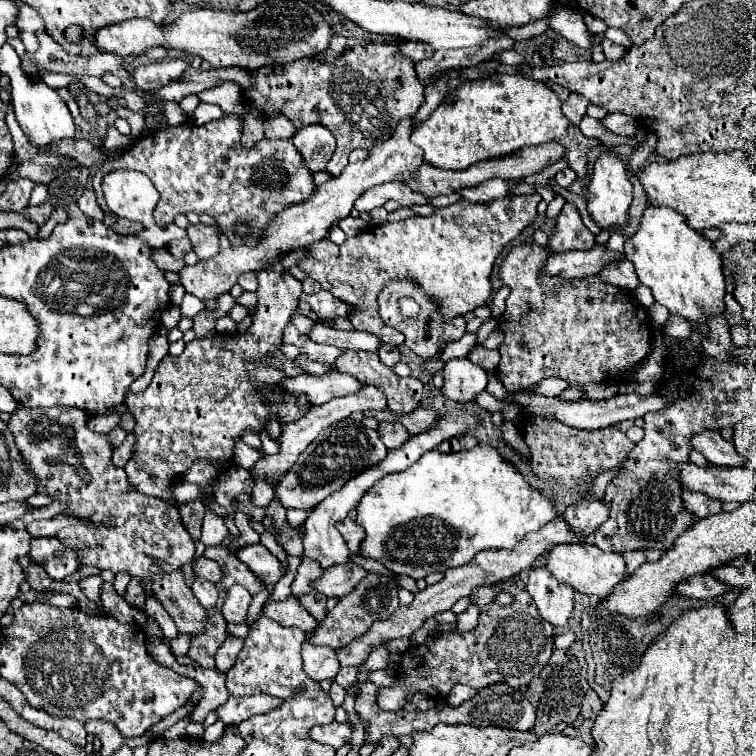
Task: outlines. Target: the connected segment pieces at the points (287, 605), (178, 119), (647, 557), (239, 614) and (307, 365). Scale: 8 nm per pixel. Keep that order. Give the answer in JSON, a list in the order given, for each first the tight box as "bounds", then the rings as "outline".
[{"bounds":[263,597,317,633],"outline":[[[289,597],[287,601],[269,601],[263,615],[285,627],[299,627],[305,633],[311,633],[317,627],[317,621],[309,615],[305,607],[301,607],[295,597]]]},{"bounds":[151,103,187,125],"outline":[[[151,103],[151,105],[159,105],[163,107],[163,115],[167,117],[169,125],[177,125],[177,123],[187,123],[187,113],[181,111],[179,103]]]},{"bounds":[623,551,663,573],"outline":[[[627,551],[627,553],[623,553],[629,573],[635,573],[643,565],[643,561],[657,561],[661,555],[663,555],[661,551]]]},{"bounds":[223,585,251,623],"outline":[[[233,585],[227,591],[227,601],[223,605],[223,617],[227,623],[245,623],[247,609],[251,605],[251,595],[241,585]]]},{"bounds":[295,355,329,373],"outline":[[[299,355],[297,359],[295,359],[295,363],[299,363],[303,369],[307,369],[309,373],[327,373],[329,371],[329,367],[325,367],[323,363],[317,363],[317,361],[307,361],[305,359],[305,355]]]}]

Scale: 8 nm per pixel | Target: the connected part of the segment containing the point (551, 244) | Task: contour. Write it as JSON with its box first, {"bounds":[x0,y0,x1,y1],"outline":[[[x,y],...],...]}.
{"bounds":[547,203,595,253],"outline":[[[565,203],[555,221],[547,247],[553,253],[561,253],[561,251],[573,251],[573,249],[589,251],[593,249],[593,245],[595,245],[595,237],[583,225],[579,211],[575,209],[573,203]]]}

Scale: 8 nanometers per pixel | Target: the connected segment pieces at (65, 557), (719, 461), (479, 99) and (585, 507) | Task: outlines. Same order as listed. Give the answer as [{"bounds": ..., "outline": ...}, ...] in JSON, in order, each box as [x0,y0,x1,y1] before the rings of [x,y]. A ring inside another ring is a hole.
[{"bounds":[27,537,79,581],"outline":[[[57,537],[31,539],[31,551],[27,557],[33,563],[41,565],[53,581],[63,581],[67,575],[75,573],[75,569],[79,567],[75,551],[61,545]]]},{"bounds":[693,431,745,467],"outline":[[[703,431],[693,437],[693,447],[713,465],[719,467],[745,467],[745,459],[737,455],[731,441],[725,441],[719,431]]]},{"bounds":[411,75,569,171],"outline":[[[497,75],[497,77],[489,77],[489,79],[485,77],[485,79],[465,83],[453,95],[457,101],[439,105],[431,113],[431,117],[427,121],[419,123],[411,133],[413,143],[423,149],[423,159],[427,163],[431,163],[433,167],[453,169],[453,171],[465,169],[465,167],[471,167],[473,163],[493,159],[493,157],[503,157],[503,155],[523,149],[527,145],[557,141],[563,135],[567,135],[569,121],[561,111],[561,101],[541,81],[535,81],[535,79],[529,79],[523,75]]]},{"bounds":[563,499,609,543],"outline":[[[579,499],[571,507],[567,507],[567,511],[563,513],[563,519],[569,523],[571,531],[579,537],[577,543],[587,543],[589,535],[601,523],[605,523],[607,515],[609,515],[609,505],[603,503],[601,499],[595,499],[595,501]]]}]

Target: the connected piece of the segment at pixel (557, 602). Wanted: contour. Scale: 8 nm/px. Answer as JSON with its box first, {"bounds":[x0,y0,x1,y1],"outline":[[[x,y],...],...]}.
{"bounds":[527,567,573,627],"outline":[[[537,567],[529,573],[527,587],[533,597],[541,617],[545,617],[555,627],[565,627],[573,611],[573,589],[565,583],[559,583],[547,567]]]}

